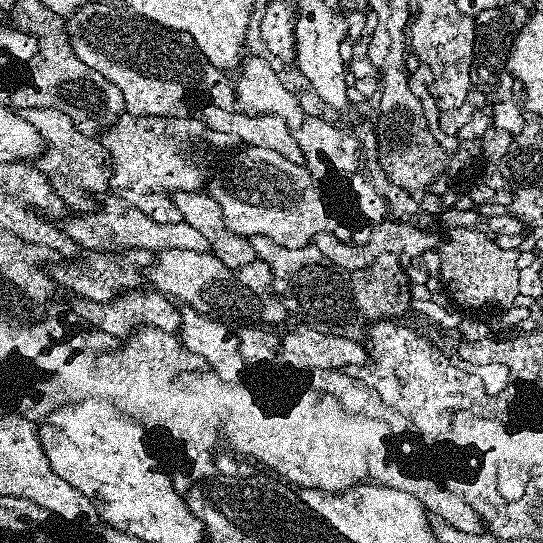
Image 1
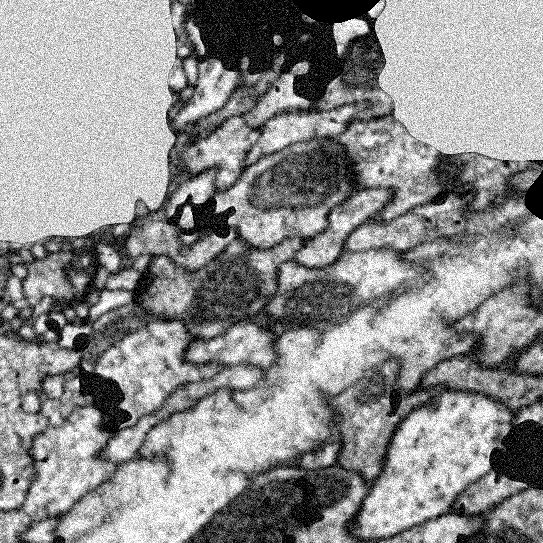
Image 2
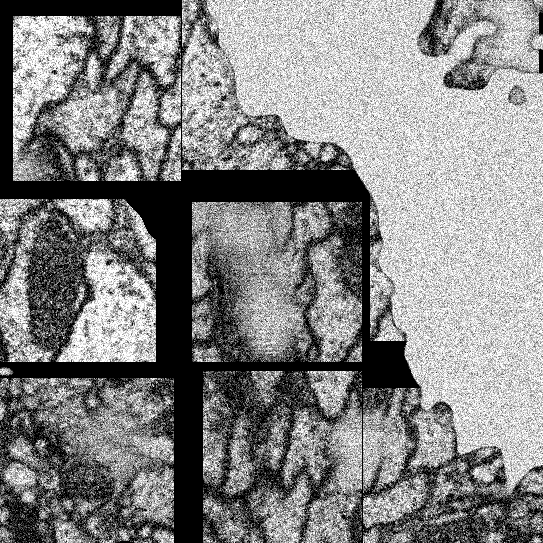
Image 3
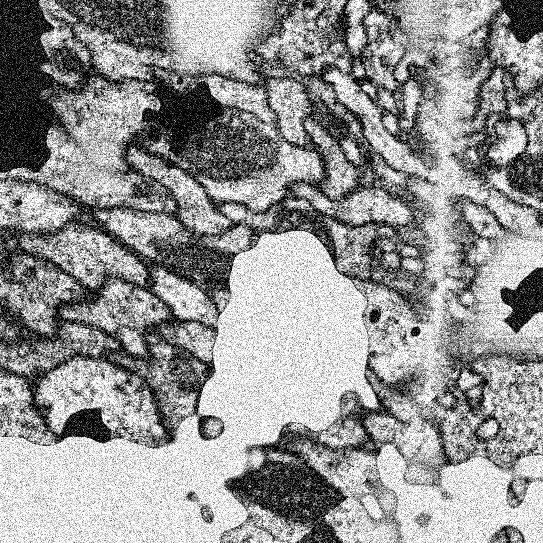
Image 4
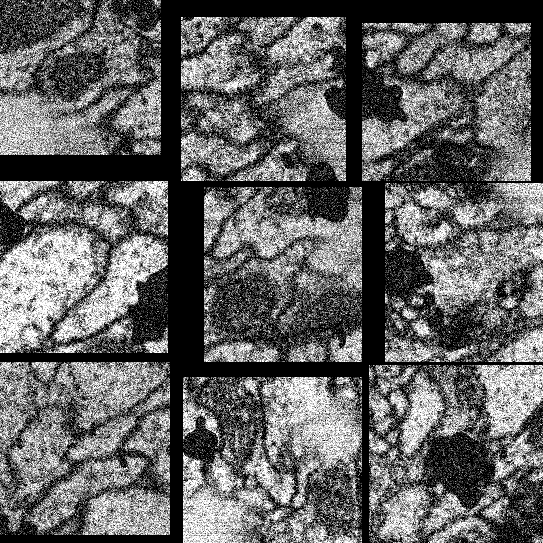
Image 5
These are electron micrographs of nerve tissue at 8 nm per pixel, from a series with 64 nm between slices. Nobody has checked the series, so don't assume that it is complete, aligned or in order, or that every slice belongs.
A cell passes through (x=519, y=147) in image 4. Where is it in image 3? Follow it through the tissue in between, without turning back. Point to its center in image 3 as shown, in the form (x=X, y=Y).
(x=161, y=446)

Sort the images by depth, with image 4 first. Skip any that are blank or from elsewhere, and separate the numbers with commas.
4, 2, 1, 5, 3

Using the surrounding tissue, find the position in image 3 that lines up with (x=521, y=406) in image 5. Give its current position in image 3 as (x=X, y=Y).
(x=80, y=335)

